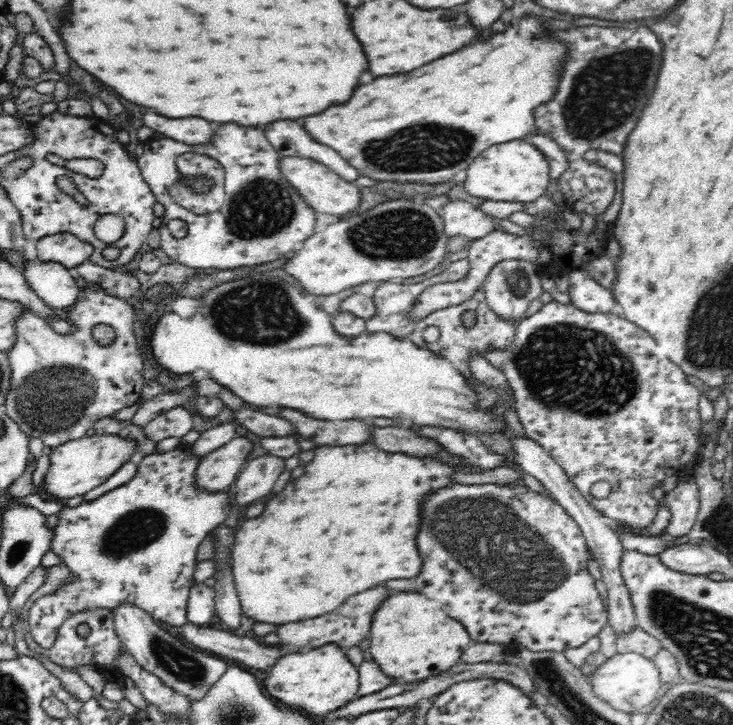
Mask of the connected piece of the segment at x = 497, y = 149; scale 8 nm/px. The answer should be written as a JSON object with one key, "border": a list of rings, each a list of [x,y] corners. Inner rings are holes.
{"border":[[[526,139],[490,146],[461,176],[463,187],[472,196],[504,202],[534,202],[546,194],[552,182],[550,163],[544,151]]]}

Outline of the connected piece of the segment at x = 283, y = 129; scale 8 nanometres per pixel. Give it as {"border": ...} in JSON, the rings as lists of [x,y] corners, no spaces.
{"border":[[[278,122],[266,128],[267,138],[280,155],[296,155],[322,161],[330,170],[340,175],[346,182],[354,183],[360,178],[360,171],[346,161],[333,148],[317,142],[298,122]]]}

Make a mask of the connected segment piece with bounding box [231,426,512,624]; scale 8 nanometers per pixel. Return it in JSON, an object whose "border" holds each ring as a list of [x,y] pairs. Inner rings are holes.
{"border":[[[414,426],[412,430],[416,436],[425,438],[437,444],[440,454],[430,455],[411,455],[404,452],[397,452],[392,454],[389,452],[382,452],[378,447],[372,443],[364,443],[359,445],[346,445],[346,446],[330,446],[322,445],[316,446],[314,450],[314,460],[310,464],[306,464],[306,472],[296,478],[294,482],[288,482],[285,485],[284,492],[280,492],[278,496],[270,498],[263,507],[264,512],[258,518],[248,519],[234,532],[235,543],[233,544],[233,551],[231,557],[233,559],[233,582],[236,592],[242,604],[242,610],[248,616],[254,616],[260,622],[270,622],[270,624],[288,624],[288,622],[298,622],[304,618],[317,618],[321,615],[328,614],[338,608],[346,598],[362,592],[362,590],[370,590],[376,588],[378,584],[386,582],[386,580],[398,580],[398,578],[417,578],[422,573],[422,566],[424,560],[420,556],[418,550],[418,532],[422,530],[422,518],[424,518],[424,502],[431,498],[438,492],[454,486],[456,484],[456,474],[465,471],[472,473],[471,470],[477,470],[478,473],[490,470],[496,470],[502,467],[507,467],[512,458],[504,454],[497,454],[492,452],[484,442],[481,442],[474,434],[464,434],[456,432],[455,430],[437,429],[430,426]],[[444,457],[452,458],[452,462],[444,461]]]}

